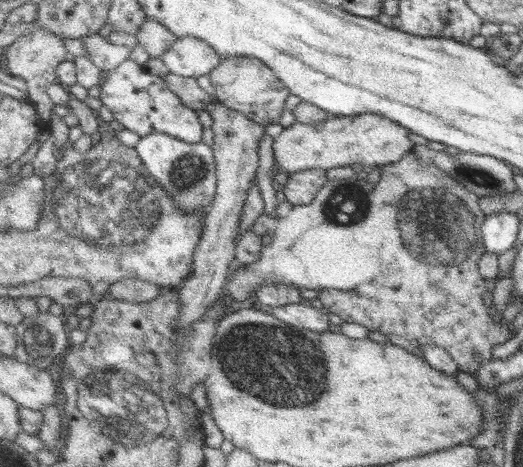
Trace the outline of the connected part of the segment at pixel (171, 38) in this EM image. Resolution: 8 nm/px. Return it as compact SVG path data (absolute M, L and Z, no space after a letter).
M147 18L147 21L142 25L141 33L137 37L138 42L146 48L151 57L161 59L180 38L159 20Z

